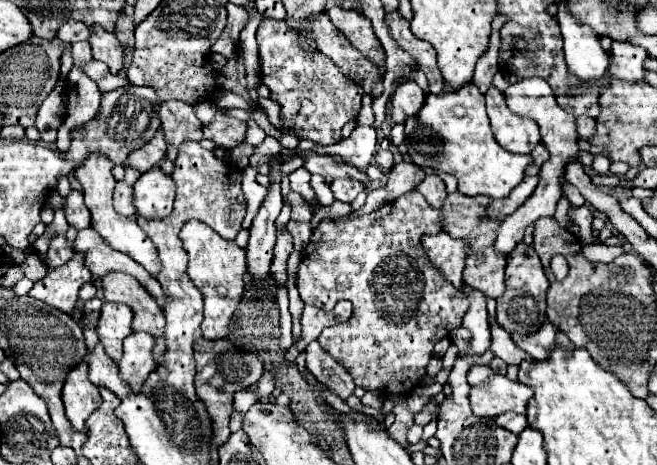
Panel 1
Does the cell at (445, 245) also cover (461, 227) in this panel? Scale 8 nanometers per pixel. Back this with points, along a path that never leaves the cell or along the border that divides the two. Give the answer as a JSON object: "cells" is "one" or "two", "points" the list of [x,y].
{"cells":"two","points":[[444,231],[450,234],[451,238],[466,242],[468,258],[466,259],[466,266],[462,275],[464,285]]}

